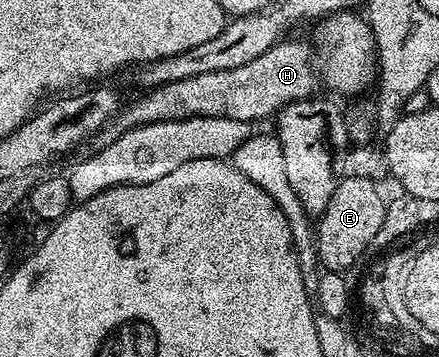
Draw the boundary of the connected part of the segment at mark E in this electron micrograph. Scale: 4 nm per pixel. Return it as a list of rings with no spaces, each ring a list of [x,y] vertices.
[[[370,178],[337,180],[334,195],[330,195],[330,203],[326,203],[326,211],[319,214],[314,229],[320,264],[325,270],[348,271],[364,252],[371,250],[374,235],[378,235],[378,227],[382,227],[386,204],[386,197],[376,189],[379,189],[377,182]]]

